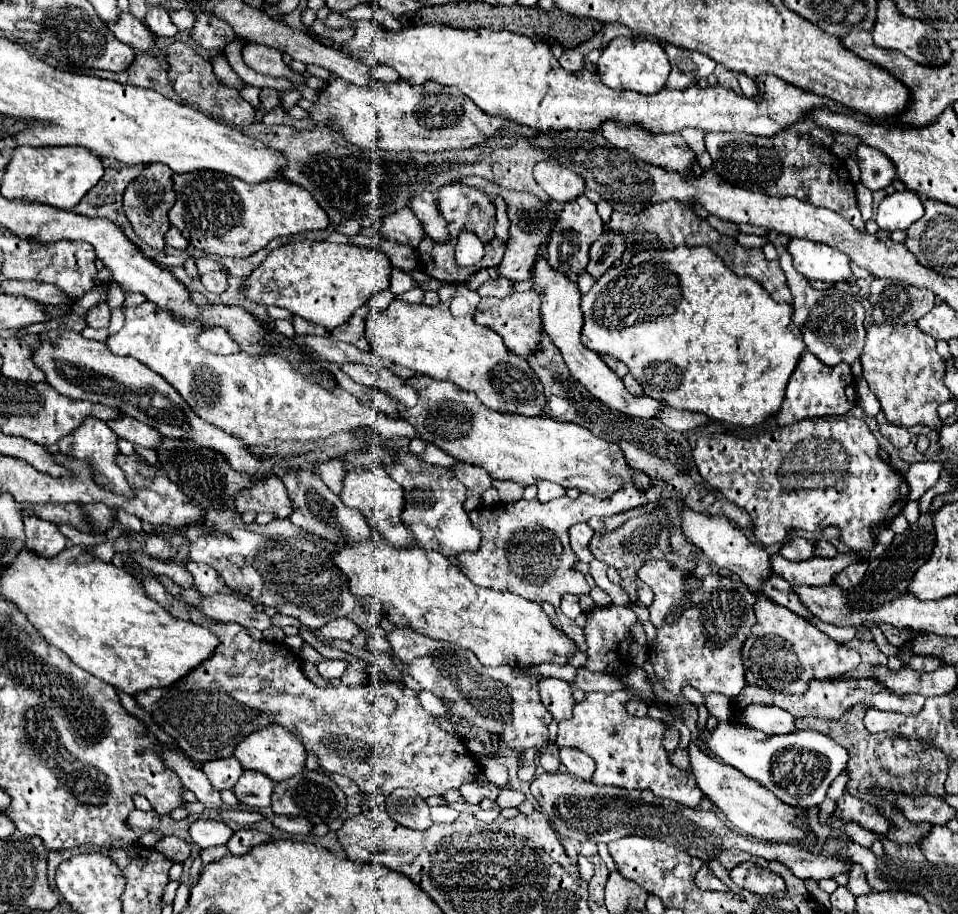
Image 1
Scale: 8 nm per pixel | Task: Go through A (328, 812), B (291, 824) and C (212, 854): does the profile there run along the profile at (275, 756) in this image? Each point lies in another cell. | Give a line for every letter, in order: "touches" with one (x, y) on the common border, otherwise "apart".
A: touches (290, 777)
B: apart
C: apart

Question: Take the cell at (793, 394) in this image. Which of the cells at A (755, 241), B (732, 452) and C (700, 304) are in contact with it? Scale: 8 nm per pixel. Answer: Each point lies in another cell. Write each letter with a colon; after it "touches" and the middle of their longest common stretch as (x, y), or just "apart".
A: apart
B: touches (813, 418)
C: touches (788, 382)

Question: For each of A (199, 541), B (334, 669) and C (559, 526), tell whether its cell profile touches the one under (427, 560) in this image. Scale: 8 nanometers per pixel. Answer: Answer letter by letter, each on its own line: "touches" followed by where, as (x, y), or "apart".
A: touches (348, 582)
B: apart
C: touches (497, 589)

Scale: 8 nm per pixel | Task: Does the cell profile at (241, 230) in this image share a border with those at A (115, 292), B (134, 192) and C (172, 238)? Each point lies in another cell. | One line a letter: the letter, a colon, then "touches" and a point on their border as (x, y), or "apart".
A: apart
B: touches (174, 200)
C: touches (182, 233)

